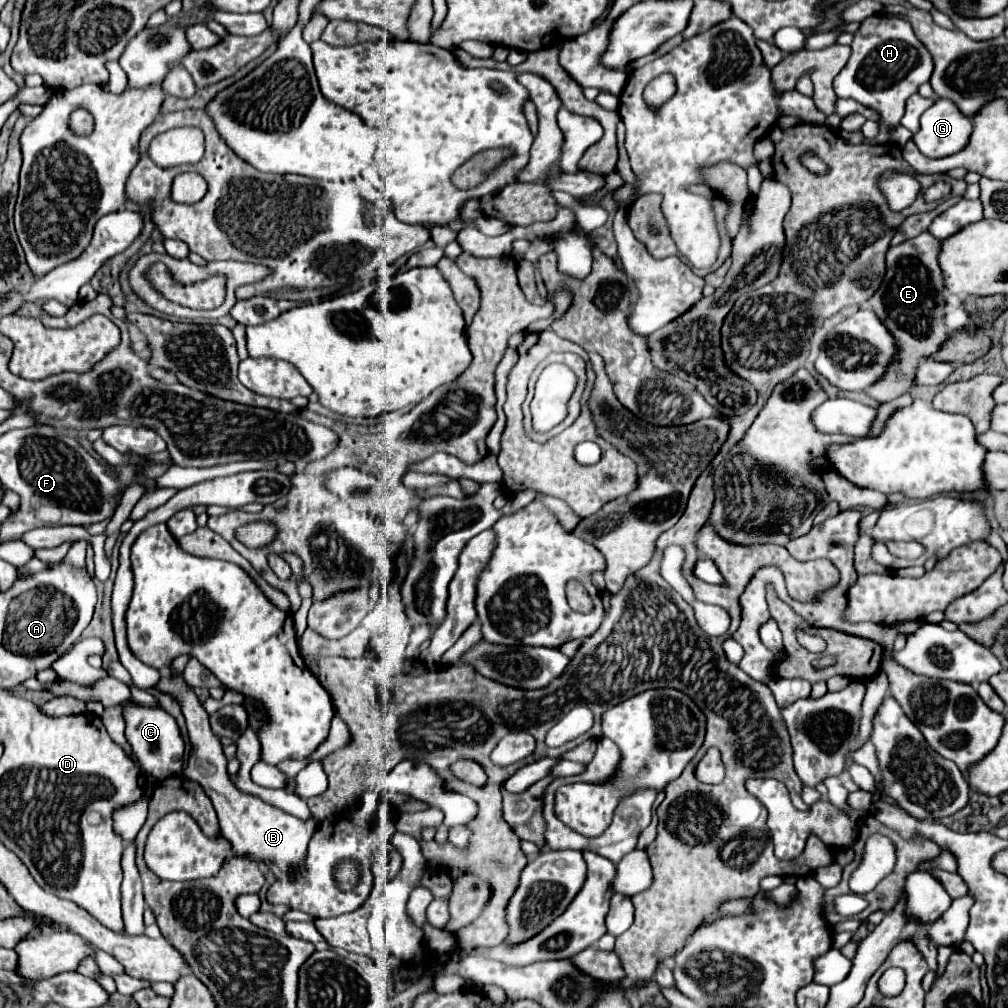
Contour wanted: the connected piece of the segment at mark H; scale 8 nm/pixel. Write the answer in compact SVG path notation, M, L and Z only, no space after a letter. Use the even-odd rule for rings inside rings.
M882 14L866 18L852 42L852 58L834 78L833 89L838 98L854 98L856 102L874 108L882 114L880 136L868 144L888 142L890 126L898 126L904 114L906 100L918 90L920 84L930 80L934 62L922 42L918 42L912 26L900 18L888 18Z

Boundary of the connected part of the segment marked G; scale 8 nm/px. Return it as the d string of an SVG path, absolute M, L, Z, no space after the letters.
M936 98L932 108L922 116L922 128L914 134L914 142L924 156L944 158L956 154L968 144L972 120L966 118L948 98Z

